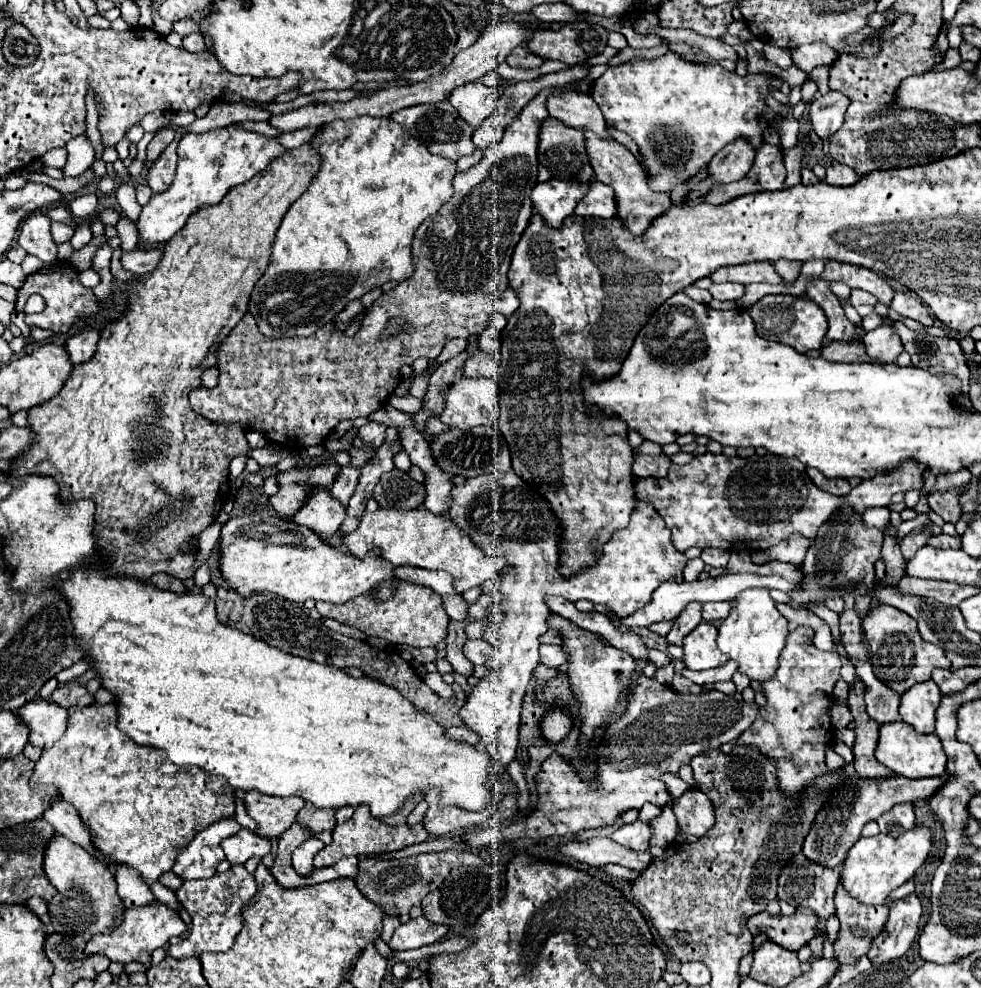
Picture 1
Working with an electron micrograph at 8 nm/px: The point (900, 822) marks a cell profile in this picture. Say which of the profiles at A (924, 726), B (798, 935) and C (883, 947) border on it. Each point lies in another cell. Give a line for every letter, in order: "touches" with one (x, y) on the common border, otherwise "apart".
A: apart
B: apart
C: apart

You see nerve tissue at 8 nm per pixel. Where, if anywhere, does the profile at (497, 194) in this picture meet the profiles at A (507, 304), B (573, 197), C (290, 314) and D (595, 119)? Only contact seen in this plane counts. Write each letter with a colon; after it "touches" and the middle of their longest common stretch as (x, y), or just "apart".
A: touches (498, 299)
B: touches (531, 199)
C: touches (421, 223)
D: touches (545, 103)

